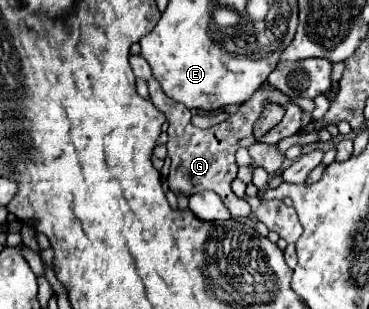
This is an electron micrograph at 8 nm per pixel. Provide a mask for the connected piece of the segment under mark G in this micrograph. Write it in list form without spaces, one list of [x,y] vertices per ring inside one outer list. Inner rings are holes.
[[[152,79],[148,83],[148,89],[150,89],[152,103],[156,105],[156,109],[160,109],[168,117],[168,123],[170,123],[170,127],[168,127],[168,157],[172,159],[170,177],[168,177],[170,189],[174,193],[182,191],[186,195],[194,195],[194,193],[200,193],[204,189],[210,189],[210,191],[218,193],[221,199],[224,199],[224,204],[228,207],[232,218],[241,218],[250,215],[252,209],[250,209],[247,201],[234,197],[234,193],[232,193],[231,183],[236,179],[236,171],[238,171],[234,153],[236,153],[238,147],[248,147],[252,141],[256,141],[252,137],[252,125],[264,113],[266,103],[276,103],[276,105],[284,107],[286,113],[284,113],[282,121],[276,127],[272,127],[262,137],[264,143],[278,143],[284,137],[296,135],[300,131],[302,109],[298,105],[290,103],[288,97],[282,95],[278,89],[260,87],[244,105],[240,105],[238,113],[230,115],[226,121],[222,121],[222,123],[218,123],[218,125],[214,125],[210,129],[200,129],[200,127],[192,125],[192,121],[190,121],[190,109],[184,107],[184,105],[180,105],[178,101],[172,101],[166,93],[162,93],[160,83],[156,79]]]

